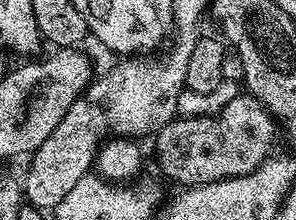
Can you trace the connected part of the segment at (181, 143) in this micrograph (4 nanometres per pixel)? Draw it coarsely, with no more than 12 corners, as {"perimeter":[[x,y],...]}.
{"perimeter":[[254,97],[178,115],[154,153],[178,187],[249,173],[280,126]]}

